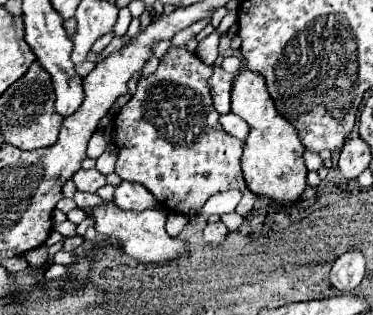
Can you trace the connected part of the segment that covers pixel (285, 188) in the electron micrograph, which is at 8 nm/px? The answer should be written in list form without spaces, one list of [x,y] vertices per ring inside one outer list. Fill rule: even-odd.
[[[244,69],[234,79],[232,93],[232,111],[240,115],[250,125],[250,135],[244,143],[242,155],[242,173],[248,189],[258,197],[264,197],[274,207],[290,207],[300,201],[306,191],[306,165],[304,165],[304,145],[298,139],[298,133],[290,121],[286,121],[274,107],[272,97],[266,91],[262,77]]]

